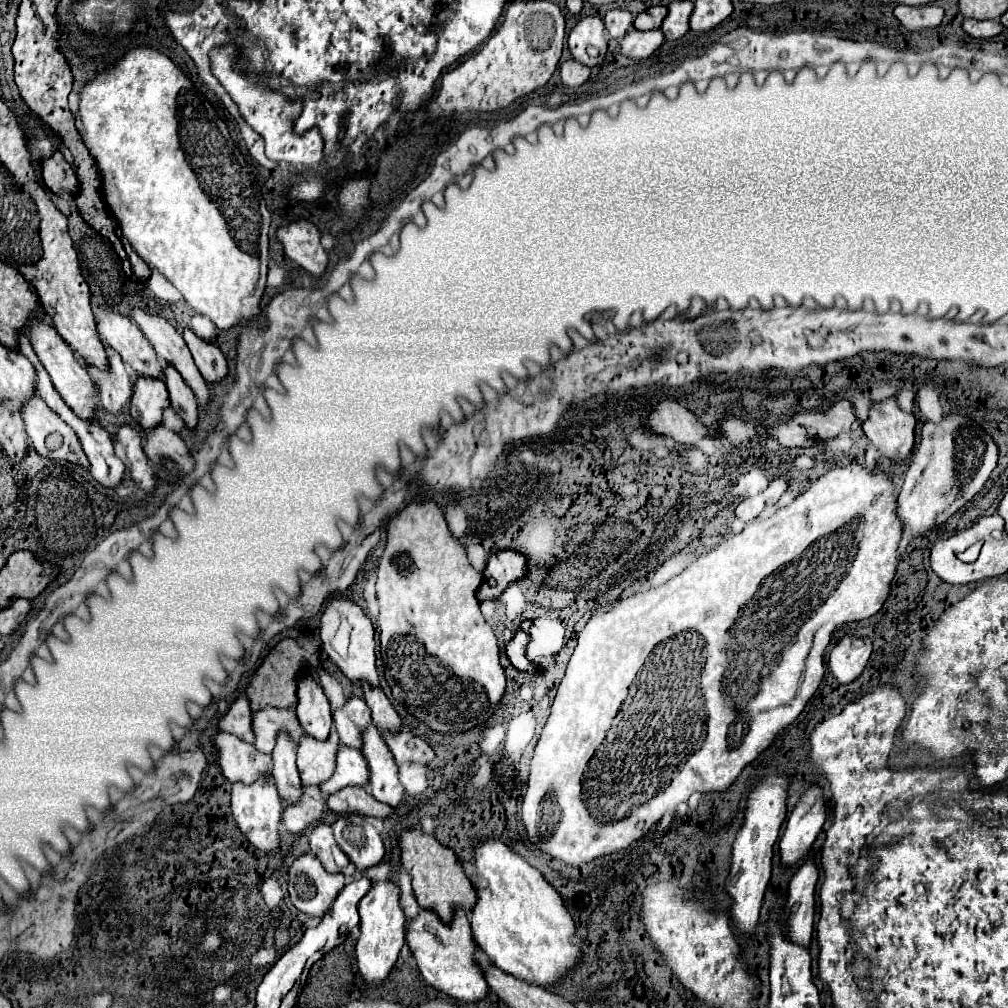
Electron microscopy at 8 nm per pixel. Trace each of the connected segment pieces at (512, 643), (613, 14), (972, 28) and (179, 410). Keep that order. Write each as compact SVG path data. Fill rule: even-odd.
M523 621L519 631L513 635L513 639L509 639L505 643L505 655L509 659L509 663L519 669L519 671L527 671L527 673L541 673L539 667L535 667L527 657L525 657L525 645L529 641L529 623Z
M611 9L611 11L607 11L607 15L605 15L605 27L607 27L609 37L621 39L631 29L633 19L635 19L635 15L631 15L629 11L623 11L623 9Z
M965 19L961 29L975 37L975 39L987 39L987 37L995 37L1003 31L1003 25L997 21L977 21L977 19Z
M171 365L165 367L165 385L169 391L171 407L185 421L185 427L193 431L197 427L197 417L199 417L195 393L187 387L187 383L181 379L181 375Z

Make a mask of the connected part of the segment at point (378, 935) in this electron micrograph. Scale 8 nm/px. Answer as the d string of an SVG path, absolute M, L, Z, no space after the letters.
M387 879L387 881L373 881L369 893L359 901L361 937L357 941L357 961L359 961L359 971L367 983L381 983L389 975L405 943L407 919L399 905L399 899L401 899L399 885Z

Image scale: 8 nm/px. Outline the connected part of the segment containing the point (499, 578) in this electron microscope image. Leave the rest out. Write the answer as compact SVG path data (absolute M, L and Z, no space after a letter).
M511 549L491 553L483 571L483 583L477 589L477 599L497 599L511 581L521 579L525 573L527 561L521 553Z

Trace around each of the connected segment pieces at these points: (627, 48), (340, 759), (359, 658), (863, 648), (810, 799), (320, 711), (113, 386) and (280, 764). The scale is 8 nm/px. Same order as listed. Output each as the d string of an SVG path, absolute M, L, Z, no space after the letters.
M631 29L623 39L621 39L621 51L627 57L633 59L645 59L651 57L659 47L663 45L663 31L637 31Z
M339 745L335 757L335 773L331 775L331 779L327 779L327 783L321 783L319 789L323 791L323 795L331 795L347 785L365 787L367 783L369 783L369 771L363 753L359 749Z
M333 597L325 603L321 615L321 641L329 659L353 681L369 681L371 685L379 685L377 669L375 669L375 639L373 639L373 623L363 613L359 605L349 599Z
M845 635L829 655L829 667L839 683L851 683L861 675L873 645L871 639L861 639L855 635Z
M811 783L787 819L787 827L779 843L783 865L795 865L805 859L813 841L821 833L825 819L827 805L823 789L817 783Z
M303 675L297 683L297 717L305 733L323 741L329 737L331 729L331 709L323 693L323 687L313 675Z
M115 351L109 353L109 365L111 365L109 371L99 371L95 367L87 367L87 371L99 387L99 399L103 409L109 411L111 415L119 415L131 401L133 383L125 371L123 361Z
M279 731L277 745L271 753L271 757L273 757L271 775L275 779L281 799L291 799L291 803L295 799L299 799L299 789L301 789L299 771L295 765L295 749L297 749L295 741L291 737L287 737L285 731Z

